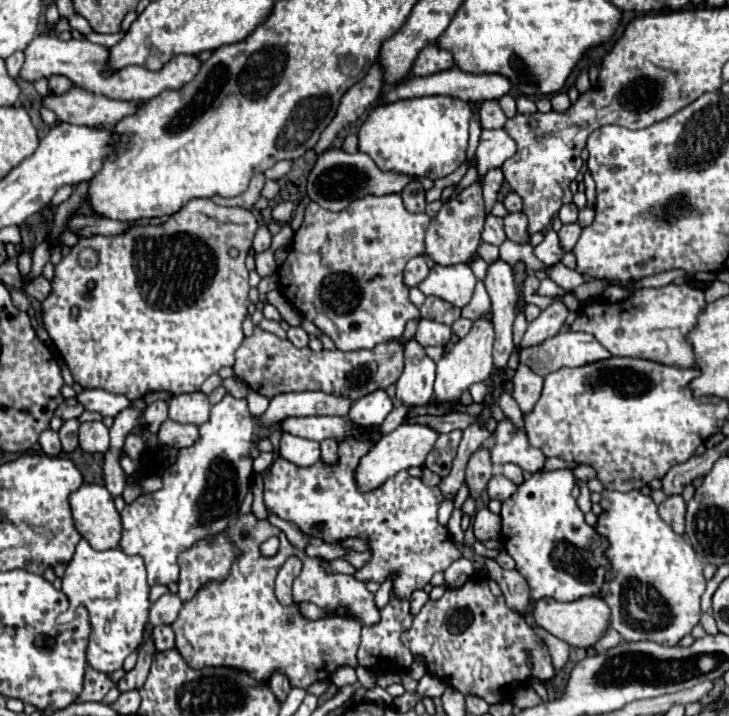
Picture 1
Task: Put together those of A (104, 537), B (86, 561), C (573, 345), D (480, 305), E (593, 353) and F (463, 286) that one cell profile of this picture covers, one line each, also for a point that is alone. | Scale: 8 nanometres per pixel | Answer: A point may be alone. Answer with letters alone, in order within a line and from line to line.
A
B
C E
D
F

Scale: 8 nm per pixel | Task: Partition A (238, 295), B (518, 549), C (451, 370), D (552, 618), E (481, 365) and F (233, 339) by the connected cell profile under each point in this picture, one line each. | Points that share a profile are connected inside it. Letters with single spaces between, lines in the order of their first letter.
A F
B
C E
D

